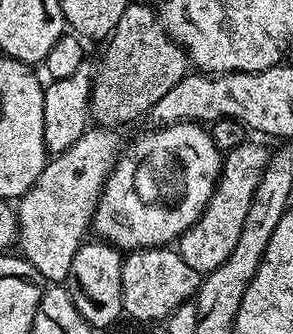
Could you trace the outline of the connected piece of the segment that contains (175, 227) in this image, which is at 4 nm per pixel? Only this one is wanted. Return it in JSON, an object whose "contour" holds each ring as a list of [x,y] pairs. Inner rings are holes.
{"contour":[[[180,122],[154,129],[148,136],[143,136],[131,149],[124,151],[115,161],[115,168],[103,192],[99,196],[97,209],[97,228],[103,231],[102,239],[110,242],[119,250],[136,248],[153,248],[167,246],[178,241],[187,229],[199,220],[199,215],[207,209],[215,186],[219,183],[219,170],[223,167],[223,156],[215,145],[212,133],[199,122]],[[172,147],[177,150],[184,161],[191,163],[187,173],[187,191],[176,195],[170,202],[142,201],[134,189],[137,168],[148,157],[153,148]]]}

